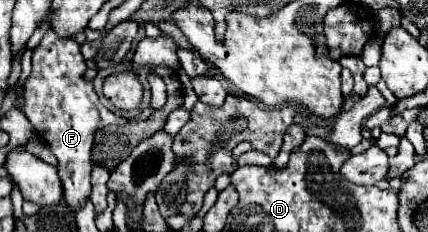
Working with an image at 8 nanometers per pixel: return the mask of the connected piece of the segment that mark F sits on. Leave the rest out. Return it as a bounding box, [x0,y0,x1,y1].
[19,29,127,209]

